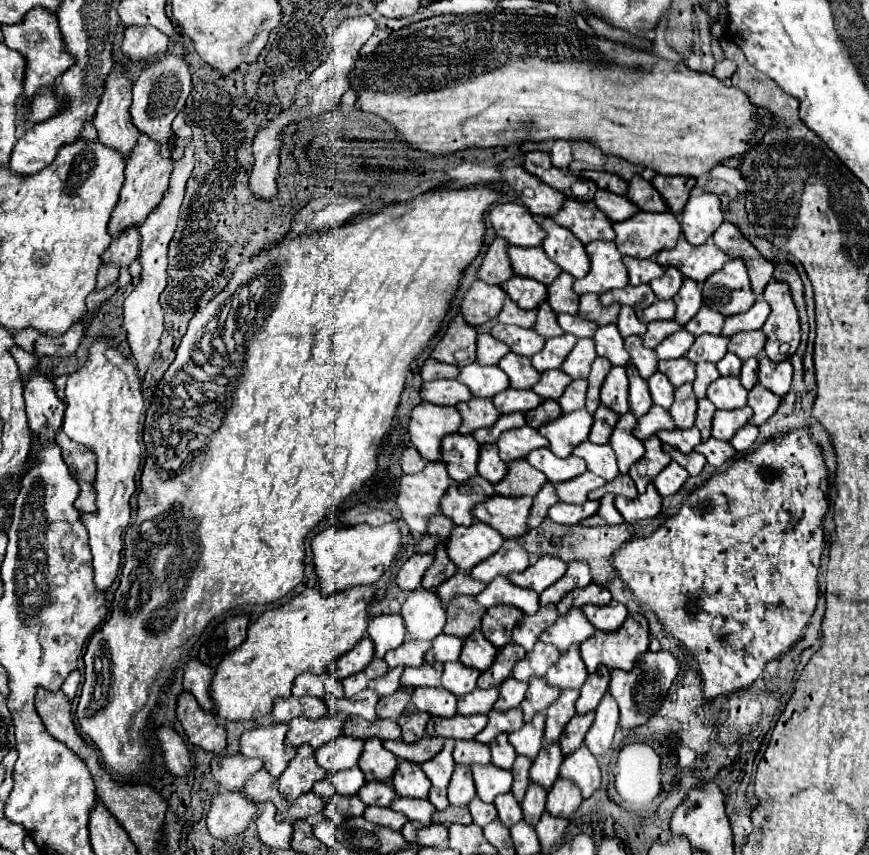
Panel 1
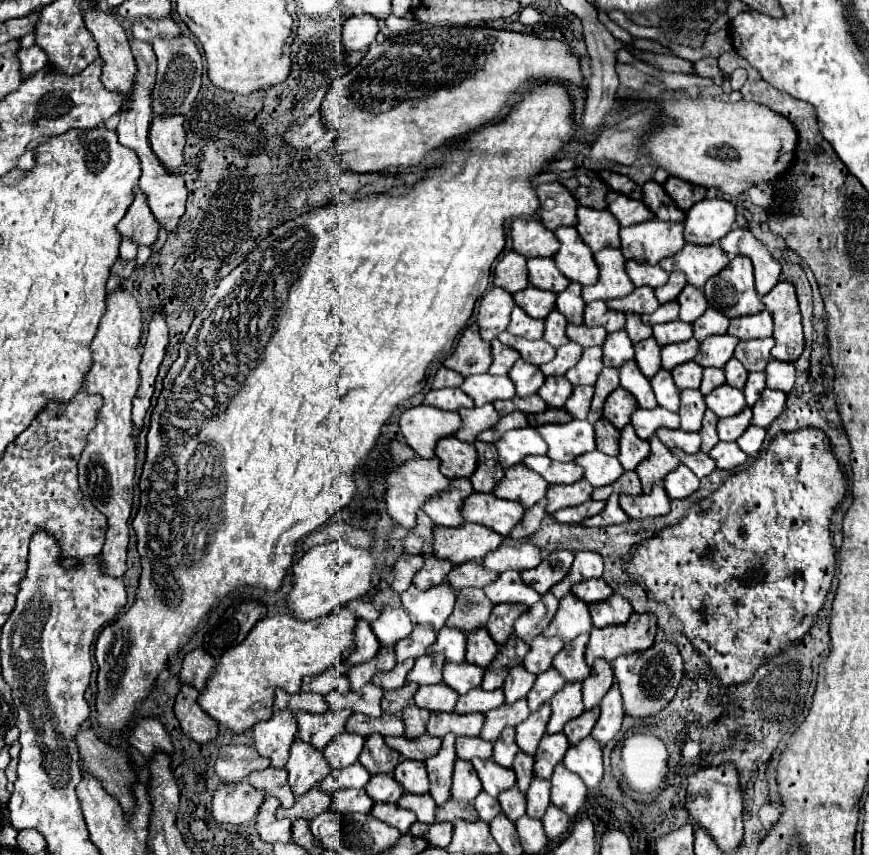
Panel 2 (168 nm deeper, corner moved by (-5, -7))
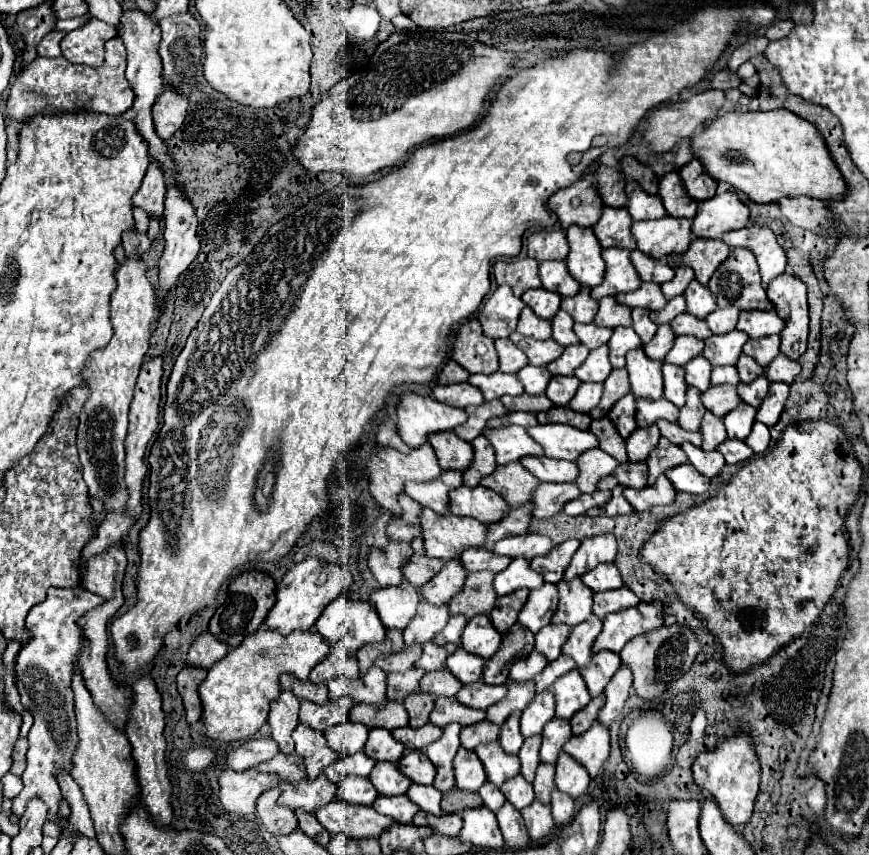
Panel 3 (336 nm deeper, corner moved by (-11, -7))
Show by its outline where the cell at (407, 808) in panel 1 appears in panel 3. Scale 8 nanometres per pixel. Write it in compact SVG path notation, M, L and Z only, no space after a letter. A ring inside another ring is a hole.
M413 784L409 790L407 790L407 796L425 812L429 814L443 814L441 812L441 794L439 790L435 790L435 786L419 786L419 784Z

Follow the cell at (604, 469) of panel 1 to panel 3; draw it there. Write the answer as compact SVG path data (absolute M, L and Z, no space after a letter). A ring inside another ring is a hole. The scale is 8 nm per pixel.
M591 448L587 452L583 452L577 460L575 460L577 468L579 468L579 476L575 480L575 484L579 486L581 492L591 494L597 488L597 482L605 476L609 476L615 468L617 468L617 460L611 458L609 454L605 454L599 448Z

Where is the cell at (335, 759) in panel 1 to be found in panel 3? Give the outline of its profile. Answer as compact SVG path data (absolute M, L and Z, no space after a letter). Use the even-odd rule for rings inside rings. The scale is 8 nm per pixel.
M347 720L347 722L341 722L339 726L331 726L331 730L323 732L323 736L331 750L335 750L339 756L349 756L363 750L367 742L367 732L369 730L365 726L359 726Z

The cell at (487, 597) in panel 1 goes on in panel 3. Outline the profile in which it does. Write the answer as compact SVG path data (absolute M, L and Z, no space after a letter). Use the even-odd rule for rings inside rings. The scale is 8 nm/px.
M513 558L511 564L507 566L507 570L503 570L495 576L493 584L495 584L495 592L499 596L503 596L503 594L511 594L519 588L529 588L529 590L539 588L543 584L543 576L537 574L535 570L531 570L529 560Z

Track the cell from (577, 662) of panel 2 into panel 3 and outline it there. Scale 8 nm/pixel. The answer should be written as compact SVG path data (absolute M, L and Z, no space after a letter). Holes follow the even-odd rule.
M591 614L591 618L587 618L587 622L581 622L579 626L575 626L571 630L571 636L563 644L563 654L571 656L579 668L589 666L591 646L595 642L595 638L599 636L601 626L603 626L601 618L595 618L595 614Z

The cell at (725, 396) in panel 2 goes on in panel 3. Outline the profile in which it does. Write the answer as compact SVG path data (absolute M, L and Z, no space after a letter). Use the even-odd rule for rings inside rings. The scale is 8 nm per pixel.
M719 384L719 386L709 386L703 394L701 394L701 402L707 410L711 410L715 416L723 418L725 414L729 414L735 406L739 406L741 398L735 390L735 386L729 384Z

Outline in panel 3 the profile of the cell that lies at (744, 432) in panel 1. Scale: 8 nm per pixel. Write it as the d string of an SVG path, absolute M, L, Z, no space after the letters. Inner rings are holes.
M755 422L751 434L745 438L745 442L753 448L753 452L757 452L757 454L765 452L769 446L769 428L761 422Z

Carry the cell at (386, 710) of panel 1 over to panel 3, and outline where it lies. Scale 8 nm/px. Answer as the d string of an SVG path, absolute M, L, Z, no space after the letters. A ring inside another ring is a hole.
M411 668L411 670L405 670L403 674L389 674L387 676L387 700L403 702L411 692L417 690L423 674L425 670L421 668Z

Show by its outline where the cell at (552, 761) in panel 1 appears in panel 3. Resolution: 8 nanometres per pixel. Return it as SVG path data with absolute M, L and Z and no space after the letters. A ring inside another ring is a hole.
M553 718L543 728L543 744L541 744L541 762L555 764L563 744L571 738L569 722L563 722L561 718Z

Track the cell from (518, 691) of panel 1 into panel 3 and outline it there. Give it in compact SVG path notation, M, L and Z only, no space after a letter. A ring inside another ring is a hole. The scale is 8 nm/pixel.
M533 650L527 658L515 660L511 664L509 670L509 678L515 682L525 682L525 680L533 680L543 668L547 666L547 658L543 658L541 654L537 654L537 650Z

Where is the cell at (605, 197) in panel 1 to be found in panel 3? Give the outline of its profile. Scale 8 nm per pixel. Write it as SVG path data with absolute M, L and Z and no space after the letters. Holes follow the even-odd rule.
M627 180L625 192L629 196L627 210L633 220L657 220L667 216L661 198L657 194L647 194L635 180Z

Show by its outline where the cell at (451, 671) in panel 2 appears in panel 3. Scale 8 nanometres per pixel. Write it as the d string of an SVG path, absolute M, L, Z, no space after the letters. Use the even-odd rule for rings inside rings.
M457 648L447 658L447 668L463 684L477 682L483 676L483 664L485 664L483 658L475 658L475 654L467 654L467 650L463 650L463 648Z

